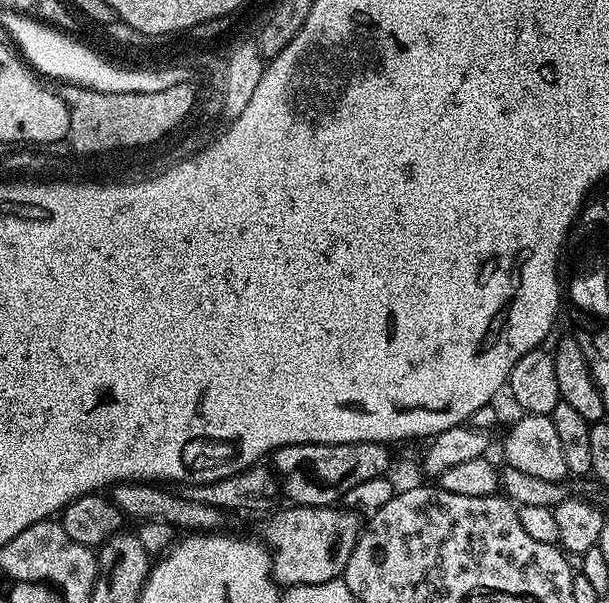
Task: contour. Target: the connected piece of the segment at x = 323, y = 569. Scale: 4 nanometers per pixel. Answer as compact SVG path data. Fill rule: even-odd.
M335 506L286 507L280 514L272 513L261 533L262 541L271 551L271 573L280 587L325 584L340 577L353 556L353 548L361 533L361 518L351 510Z

